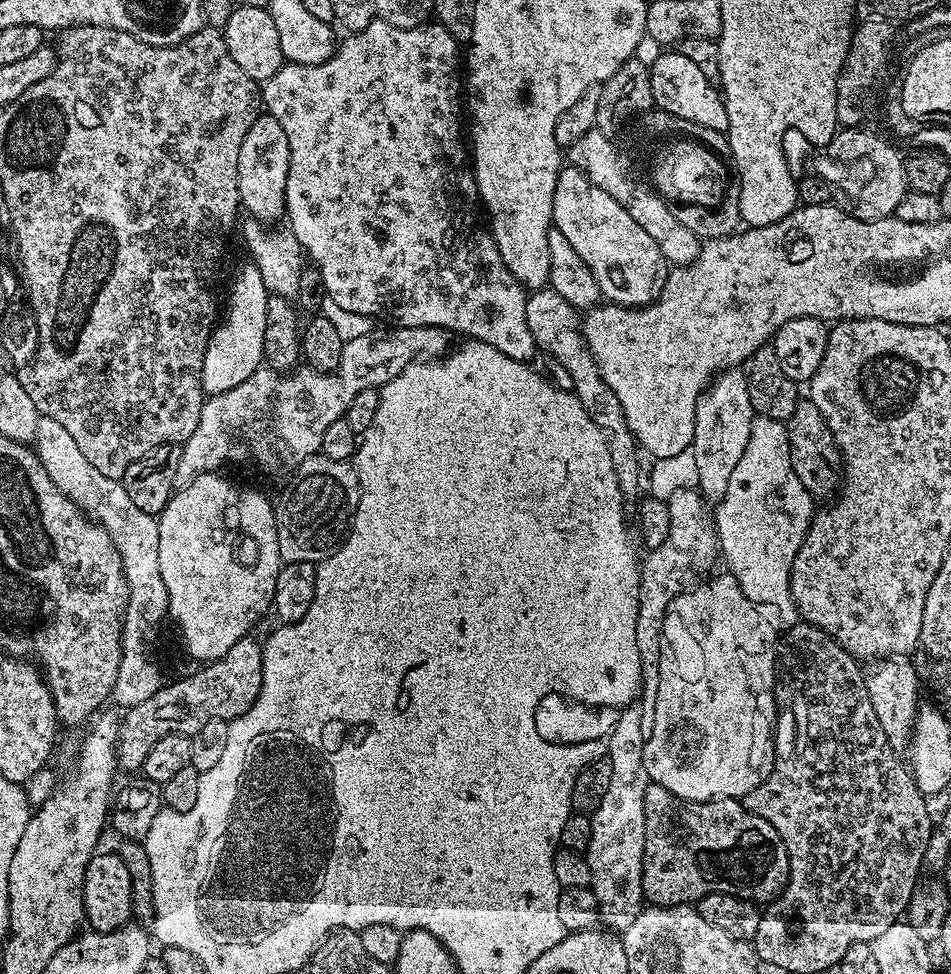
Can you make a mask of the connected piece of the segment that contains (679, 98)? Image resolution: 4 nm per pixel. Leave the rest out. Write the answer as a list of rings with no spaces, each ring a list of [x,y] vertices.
[[[677,50],[661,51],[660,57],[650,67],[652,103],[661,108],[673,121],[694,122],[698,126],[710,126],[710,130],[727,133],[728,115],[724,97],[719,89],[710,84],[701,69]]]

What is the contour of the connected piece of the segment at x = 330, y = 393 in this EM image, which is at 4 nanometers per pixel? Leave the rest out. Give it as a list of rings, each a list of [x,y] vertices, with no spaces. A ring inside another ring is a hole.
[[[388,326],[383,329],[385,332],[364,332],[361,336],[349,335],[344,342],[342,350],[342,358],[338,362],[338,366],[332,372],[315,372],[314,369],[307,366],[301,367],[299,370],[293,370],[287,374],[275,371],[267,366],[261,366],[257,372],[250,374],[250,378],[246,378],[246,382],[238,382],[238,386],[234,386],[234,390],[226,390],[217,396],[208,396],[202,406],[202,414],[198,427],[194,429],[194,434],[190,434],[190,438],[180,448],[180,461],[178,462],[178,474],[176,475],[177,485],[183,486],[191,482],[194,478],[198,478],[207,472],[220,472],[224,470],[227,464],[248,464],[252,463],[258,471],[264,476],[284,476],[291,477],[298,466],[302,466],[302,462],[306,462],[308,456],[315,456],[322,446],[322,433],[333,424],[344,419],[346,410],[350,406],[350,402],[354,402],[354,398],[362,390],[367,388],[381,389],[385,384],[389,384],[398,374],[402,374],[402,370],[406,370],[406,366],[410,366],[421,357],[424,358],[440,358],[449,351],[450,333],[444,328],[397,328]]]

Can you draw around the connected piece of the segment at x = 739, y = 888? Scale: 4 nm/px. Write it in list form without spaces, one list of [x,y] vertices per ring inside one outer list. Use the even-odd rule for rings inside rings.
[[[649,783],[644,798],[644,825],[642,890],[649,905],[692,906],[708,892],[771,902],[788,882],[788,855],[778,830],[766,818],[747,812],[739,799],[696,804]]]

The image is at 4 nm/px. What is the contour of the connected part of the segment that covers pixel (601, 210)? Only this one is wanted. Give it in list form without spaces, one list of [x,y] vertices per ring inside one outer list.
[[[571,166],[561,167],[558,174],[558,182],[554,186],[554,210],[552,211],[552,223],[555,228],[562,230],[574,246],[574,251],[578,253],[578,258],[590,266],[590,274],[594,274],[594,282],[598,282],[601,297],[605,301],[614,304],[623,304],[625,308],[642,308],[646,304],[652,304],[658,298],[662,290],[664,280],[668,277],[670,268],[664,259],[664,255],[658,250],[658,245],[654,243],[654,238],[606,194],[606,190],[598,190],[590,178],[582,170]]]

